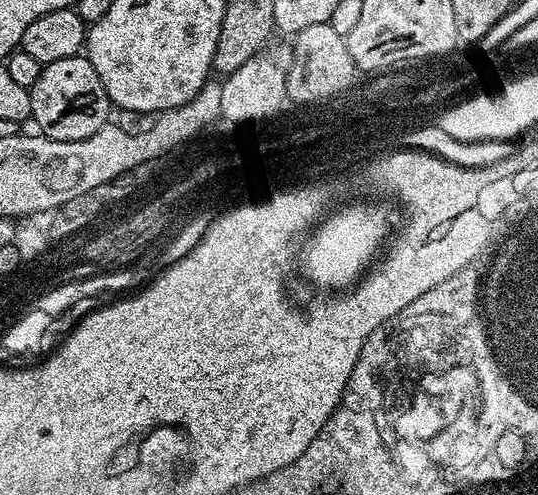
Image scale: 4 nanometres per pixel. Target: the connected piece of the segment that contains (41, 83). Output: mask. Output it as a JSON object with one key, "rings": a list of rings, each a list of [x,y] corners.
{"rings":[[[86,55],[56,57],[43,65],[37,83],[30,86],[31,117],[39,124],[38,132],[59,141],[81,141],[92,137],[104,125],[113,110],[111,96],[105,91],[102,77]]]}

